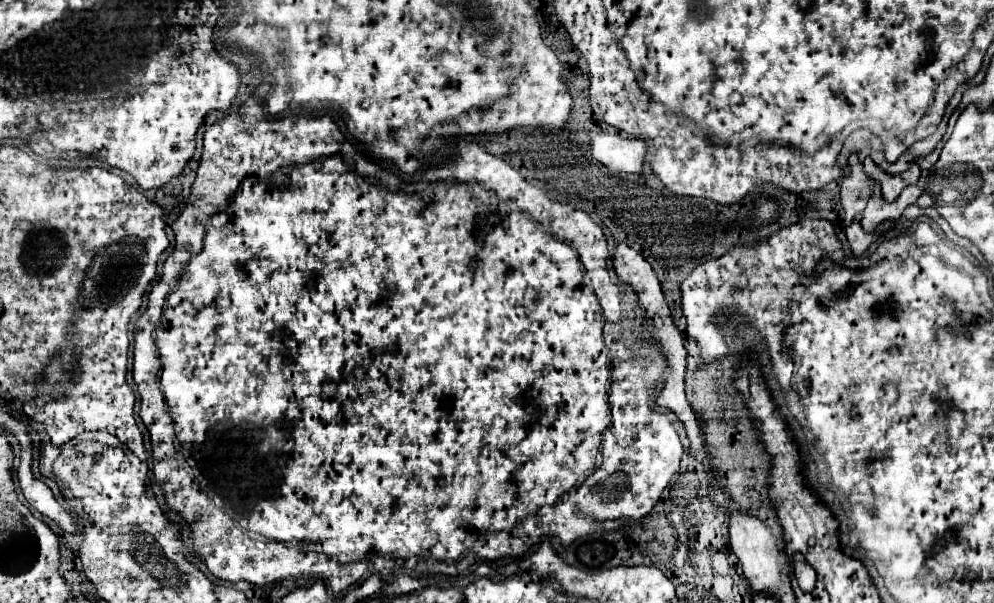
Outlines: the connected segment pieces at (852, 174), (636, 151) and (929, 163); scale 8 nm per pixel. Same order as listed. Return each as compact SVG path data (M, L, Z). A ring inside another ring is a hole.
M853 154L849 158L849 174L841 182L841 204L845 210L845 224L851 224L867 206L871 196L871 180L863 172L861 160Z
M589 132L591 154L613 172L641 172L647 144L643 140L621 138L619 134Z
M943 138L943 140L939 142L939 146L935 148L935 152L933 152L933 154L929 154L929 156L925 156L925 158L919 158L919 160L917 160L919 168L923 168L923 170L933 168L933 164L935 164L935 162L937 162L937 158L939 158L939 152L941 152L941 146L945 144L945 140L947 140L947 138Z

